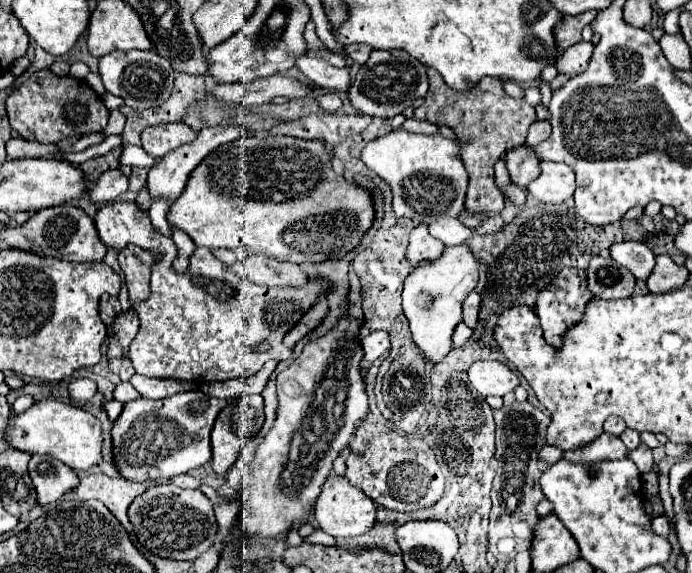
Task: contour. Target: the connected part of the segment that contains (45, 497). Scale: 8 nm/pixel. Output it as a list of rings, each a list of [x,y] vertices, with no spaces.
[[[32,455],[28,465],[30,479],[34,481],[34,489],[38,493],[38,505],[48,505],[58,501],[66,491],[78,485],[78,475],[70,471],[70,467],[54,461],[54,457]]]

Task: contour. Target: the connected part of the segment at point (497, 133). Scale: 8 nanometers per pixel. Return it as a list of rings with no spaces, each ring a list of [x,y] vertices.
[[[428,69],[428,79],[430,89],[424,103],[414,109],[414,119],[434,125],[450,125],[464,141],[462,159],[470,175],[470,185],[464,211],[458,215],[458,221],[464,223],[468,229],[476,229],[486,219],[502,213],[504,197],[494,183],[494,163],[500,159],[502,153],[526,143],[526,131],[530,123],[536,121],[536,113],[534,107],[528,105],[524,99],[506,95],[502,89],[502,81],[496,77],[484,77],[474,89],[468,89],[466,93],[456,93],[454,89],[450,89],[434,69]]]

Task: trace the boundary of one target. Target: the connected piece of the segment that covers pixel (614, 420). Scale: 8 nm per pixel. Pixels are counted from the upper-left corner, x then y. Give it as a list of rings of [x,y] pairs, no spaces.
[[[612,415],[604,421],[604,431],[610,433],[610,435],[620,435],[624,429],[626,429],[626,423],[616,415]]]

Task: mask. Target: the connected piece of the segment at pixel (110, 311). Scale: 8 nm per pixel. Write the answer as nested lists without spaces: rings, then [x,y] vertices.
[[[100,303],[100,317],[102,317],[102,321],[106,325],[114,325],[118,313],[116,313],[116,309],[110,303]]]

